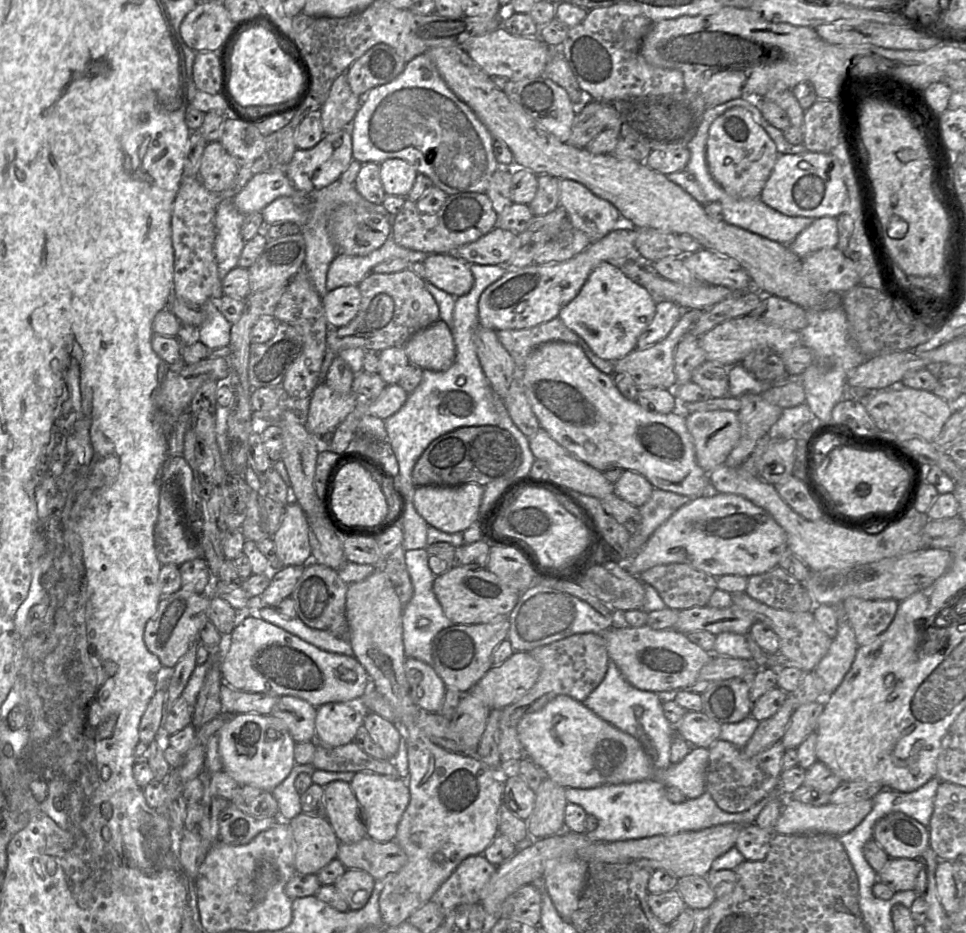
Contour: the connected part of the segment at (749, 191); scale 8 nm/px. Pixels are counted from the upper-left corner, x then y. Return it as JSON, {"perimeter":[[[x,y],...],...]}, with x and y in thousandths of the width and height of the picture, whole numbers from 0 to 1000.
{"perimeter":[[[759,115],[736,133],[731,156],[731,175],[737,191],[758,211],[785,212],[806,165],[801,151],[780,123],[768,115]]]}

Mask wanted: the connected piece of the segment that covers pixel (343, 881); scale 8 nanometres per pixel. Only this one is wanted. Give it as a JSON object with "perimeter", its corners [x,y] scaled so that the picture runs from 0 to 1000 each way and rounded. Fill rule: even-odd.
{"perimeter":[[[358,931],[346,950],[359,967],[361,975],[371,975],[378,971],[386,954],[392,949],[376,932]]]}

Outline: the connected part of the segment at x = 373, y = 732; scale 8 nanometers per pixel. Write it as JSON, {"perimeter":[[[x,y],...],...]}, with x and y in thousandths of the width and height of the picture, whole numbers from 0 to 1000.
{"perimeter":[[[381,763],[378,766],[376,779],[381,783],[385,793],[395,802],[403,815],[407,816],[416,790],[416,782],[413,778],[389,764]]]}

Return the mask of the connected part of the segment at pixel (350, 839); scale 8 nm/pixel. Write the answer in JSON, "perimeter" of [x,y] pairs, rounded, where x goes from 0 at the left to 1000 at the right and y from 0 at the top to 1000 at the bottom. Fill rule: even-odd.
{"perimeter":[[[345,837],[335,844],[336,877],[343,883],[352,904],[369,904],[379,897],[375,868],[362,842]]]}

